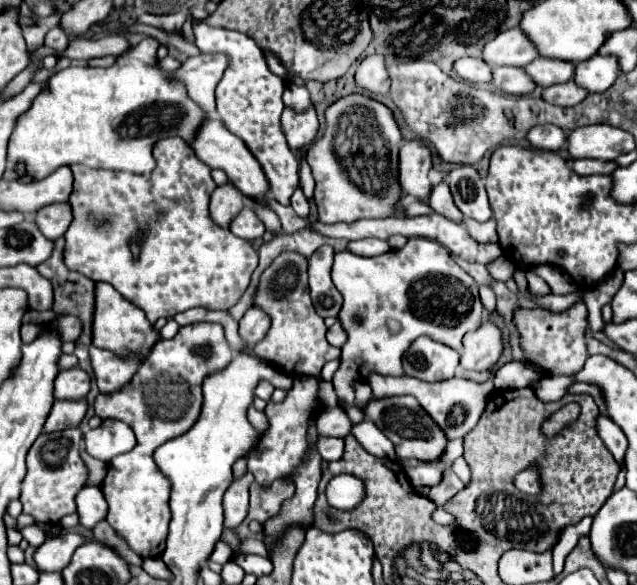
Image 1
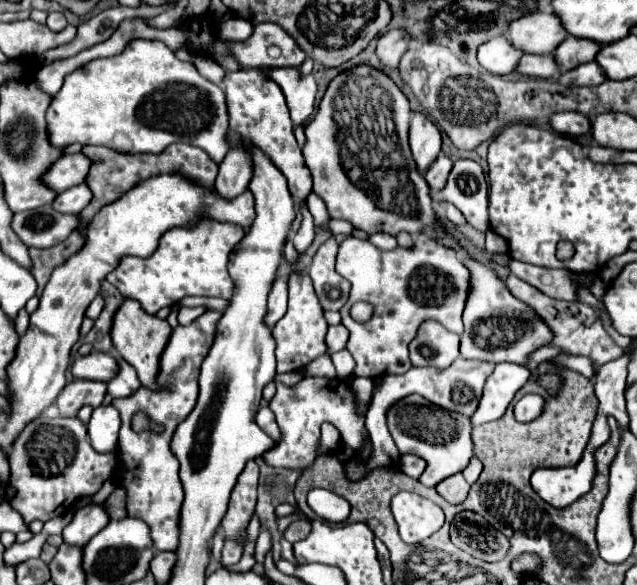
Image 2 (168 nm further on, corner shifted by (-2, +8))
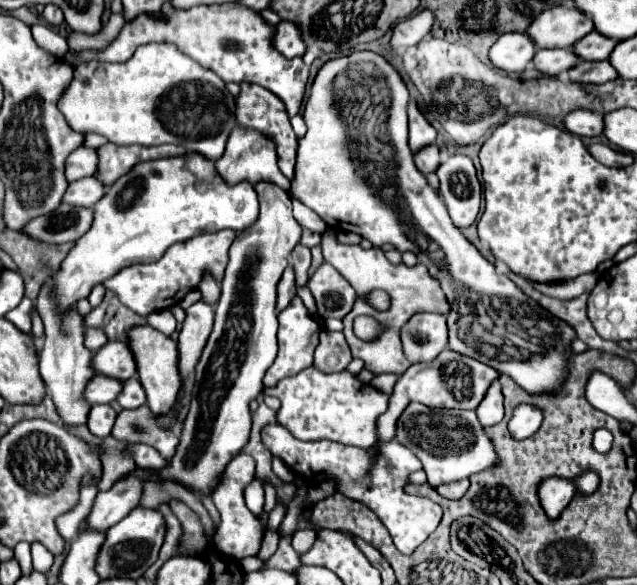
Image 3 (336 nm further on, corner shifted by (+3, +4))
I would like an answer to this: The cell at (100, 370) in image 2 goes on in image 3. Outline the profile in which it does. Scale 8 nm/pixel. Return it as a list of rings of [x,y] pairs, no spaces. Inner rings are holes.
[[[106,342],[92,358],[96,374],[104,374],[116,380],[128,380],[136,376],[136,364],[132,352],[124,342]]]

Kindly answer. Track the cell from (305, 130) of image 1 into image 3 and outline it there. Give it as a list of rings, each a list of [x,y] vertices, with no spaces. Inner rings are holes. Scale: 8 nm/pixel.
[[[166,2],[160,14],[162,18],[150,18],[142,14],[126,22],[120,34],[104,50],[86,50],[78,54],[66,52],[66,64],[76,68],[78,64],[90,60],[126,62],[142,44],[170,42],[178,46],[180,52],[186,52],[190,58],[202,64],[202,68],[212,68],[212,72],[218,74],[224,82],[252,82],[274,92],[284,102],[290,118],[300,112],[308,84],[308,66],[302,62],[302,58],[286,60],[272,48],[270,36],[274,34],[274,28],[264,22],[258,12],[238,4],[214,4],[176,10],[170,6],[170,2]]]

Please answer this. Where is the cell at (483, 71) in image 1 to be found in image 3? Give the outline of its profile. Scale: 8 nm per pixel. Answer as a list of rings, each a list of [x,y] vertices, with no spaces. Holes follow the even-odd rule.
[[[510,32],[496,40],[488,52],[488,60],[502,72],[522,72],[530,66],[534,52],[534,44],[526,34]]]

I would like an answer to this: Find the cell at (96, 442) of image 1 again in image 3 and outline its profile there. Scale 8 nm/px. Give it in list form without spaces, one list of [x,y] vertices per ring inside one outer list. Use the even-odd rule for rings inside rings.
[[[102,404],[102,406],[94,406],[88,414],[88,430],[98,436],[98,438],[106,438],[110,436],[112,432],[112,426],[114,426],[114,420],[116,420],[116,412],[108,406],[108,404]]]

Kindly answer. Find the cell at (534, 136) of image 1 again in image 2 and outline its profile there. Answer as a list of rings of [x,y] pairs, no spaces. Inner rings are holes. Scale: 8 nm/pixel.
[[[557,112],[551,116],[551,128],[563,136],[583,136],[591,130],[591,120],[581,112]]]

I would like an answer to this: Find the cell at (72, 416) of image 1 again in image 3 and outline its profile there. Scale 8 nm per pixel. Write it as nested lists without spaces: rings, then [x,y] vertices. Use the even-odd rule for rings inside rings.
[[[94,376],[90,378],[90,382],[86,384],[86,392],[84,392],[84,400],[90,406],[96,404],[110,404],[122,390],[122,382],[108,378],[108,376]]]

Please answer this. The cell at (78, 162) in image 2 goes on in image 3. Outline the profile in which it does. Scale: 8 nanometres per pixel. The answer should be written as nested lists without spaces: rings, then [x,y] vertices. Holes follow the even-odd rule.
[[[76,148],[68,160],[66,160],[66,180],[82,180],[86,176],[92,176],[98,166],[98,156],[94,148]]]

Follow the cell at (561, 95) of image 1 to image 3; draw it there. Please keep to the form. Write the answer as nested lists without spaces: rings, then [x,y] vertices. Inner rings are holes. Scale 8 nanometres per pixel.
[[[602,60],[602,62],[578,62],[574,68],[566,72],[566,78],[578,84],[606,84],[610,80],[616,80],[618,74],[608,60]]]

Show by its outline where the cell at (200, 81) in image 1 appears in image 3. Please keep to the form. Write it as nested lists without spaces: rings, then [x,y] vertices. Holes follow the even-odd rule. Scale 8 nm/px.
[[[280,22],[274,28],[276,28],[276,32],[272,36],[272,44],[282,56],[294,58],[294,56],[302,56],[306,52],[306,46],[300,38],[300,30],[292,22]]]

